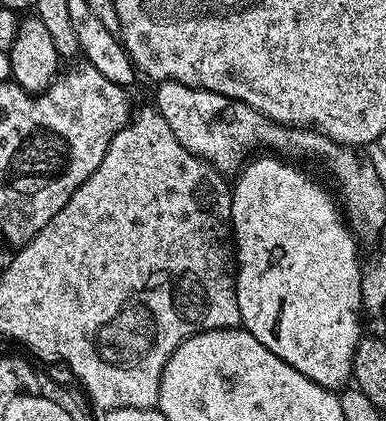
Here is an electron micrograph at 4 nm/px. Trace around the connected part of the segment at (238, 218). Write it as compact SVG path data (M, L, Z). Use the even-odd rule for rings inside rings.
M264 154L261 160L252 158L245 163L235 177L232 189L232 234L234 237L234 259L236 262L236 297L238 298L238 310L240 311L240 324L248 329L250 334L254 334L254 338L258 338L258 342L262 342L262 346L266 346L266 350L270 350L278 358L282 358L282 362L286 362L290 366L294 366L294 370L298 370L298 374L306 374L306 378L310 378L310 382L318 382L318 386L340 390L345 387L353 379L354 369L352 367L352 359L356 353L356 347L362 335L360 329L360 320L362 324L362 278L360 270L361 261L356 261L356 240L353 229L344 218L343 211L334 199L333 193L328 192L311 176L308 172L303 172L299 168L299 163L289 162L287 159L281 158L276 154Z

